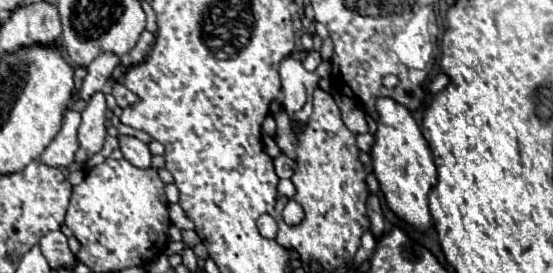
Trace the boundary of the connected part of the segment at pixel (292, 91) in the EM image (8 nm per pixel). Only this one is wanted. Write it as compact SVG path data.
M288 55L280 61L280 81L282 81L282 93L284 93L284 107L294 121L304 125L306 117L310 117L312 93L324 75L330 75L330 69L326 67L326 63L322 63L314 73L310 73L302 67L302 61L294 59L292 55Z

